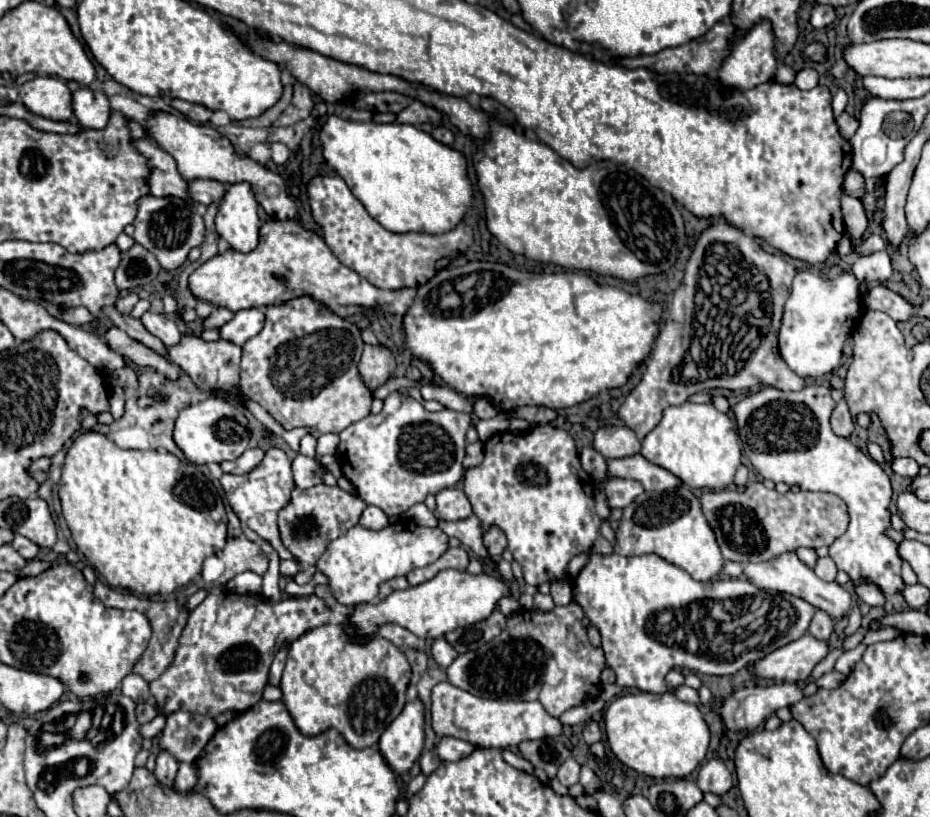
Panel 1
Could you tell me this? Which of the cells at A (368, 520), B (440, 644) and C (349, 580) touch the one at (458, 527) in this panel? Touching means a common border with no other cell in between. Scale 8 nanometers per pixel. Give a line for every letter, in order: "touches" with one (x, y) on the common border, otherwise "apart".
A: apart
B: apart
C: touches (443, 531)

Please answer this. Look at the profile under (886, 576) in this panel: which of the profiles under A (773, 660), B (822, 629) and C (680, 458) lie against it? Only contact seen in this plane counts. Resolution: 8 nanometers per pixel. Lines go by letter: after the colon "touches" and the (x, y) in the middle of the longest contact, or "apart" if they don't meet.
A: apart
B: apart
C: touches (739, 440)

